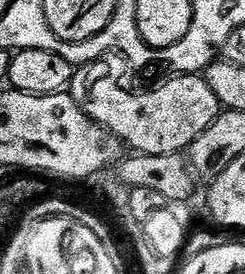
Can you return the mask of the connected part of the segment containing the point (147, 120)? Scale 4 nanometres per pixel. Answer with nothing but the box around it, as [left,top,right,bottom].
[81,54,221,156]

